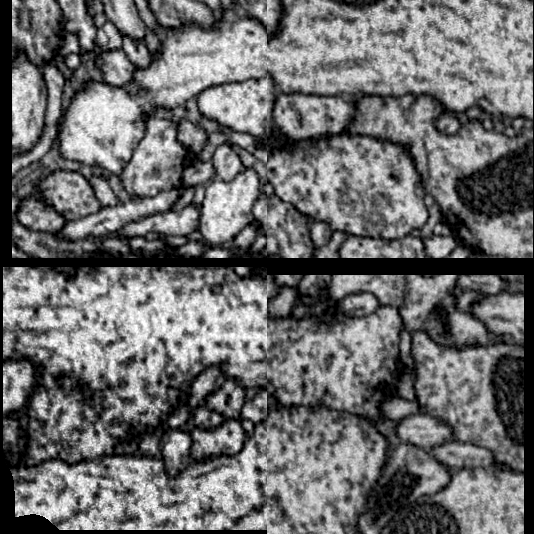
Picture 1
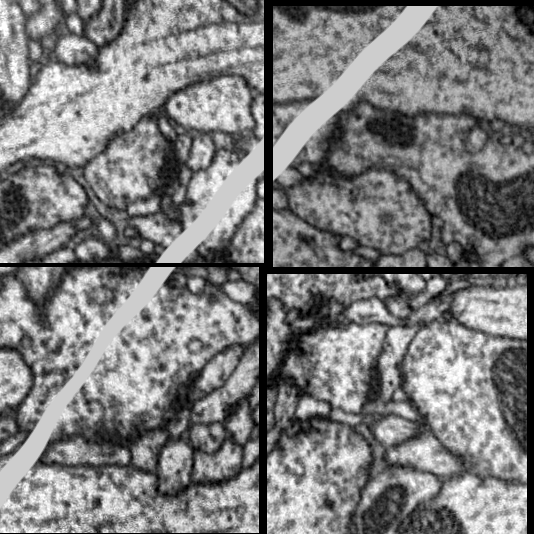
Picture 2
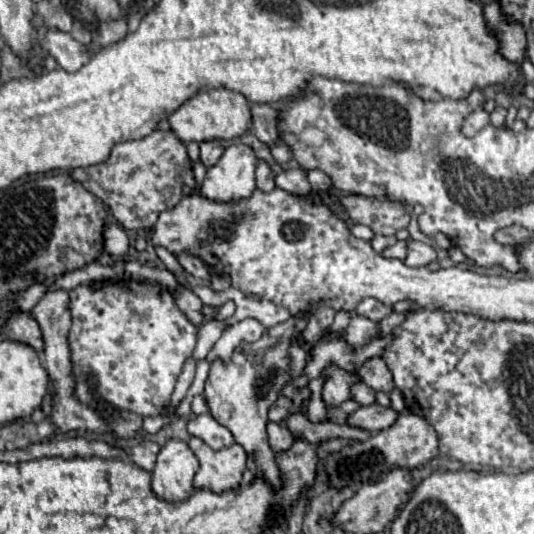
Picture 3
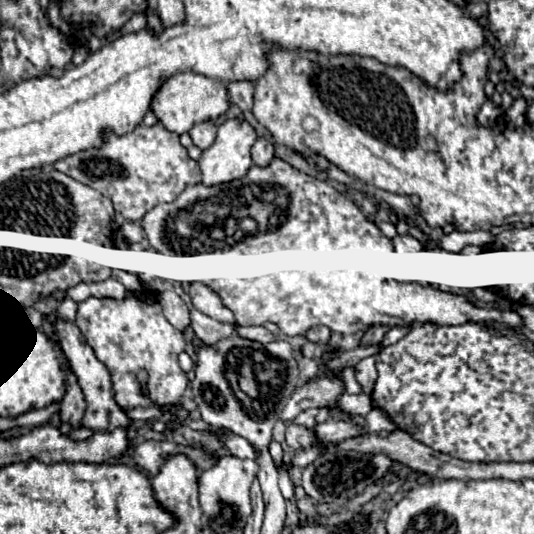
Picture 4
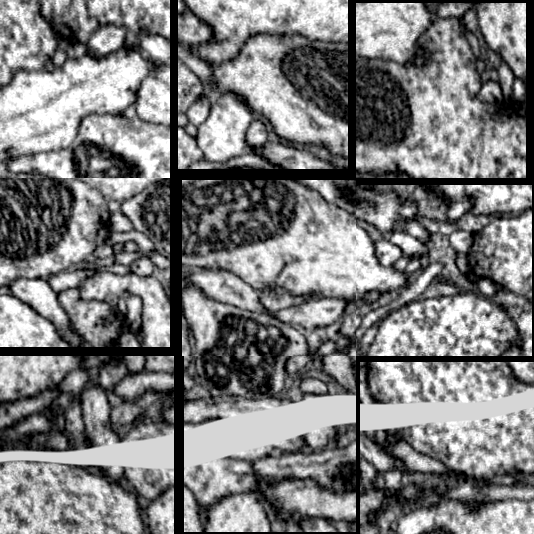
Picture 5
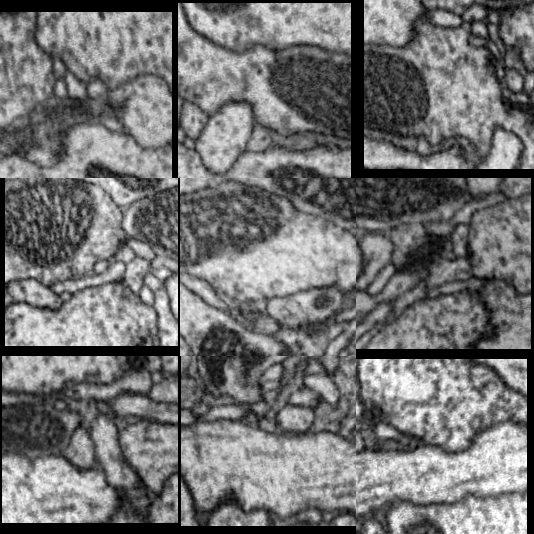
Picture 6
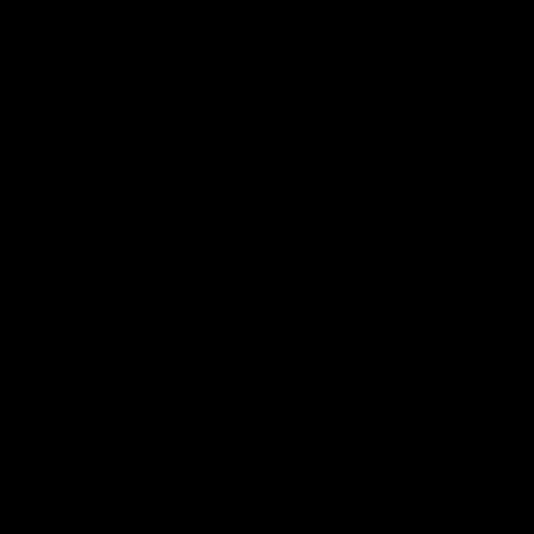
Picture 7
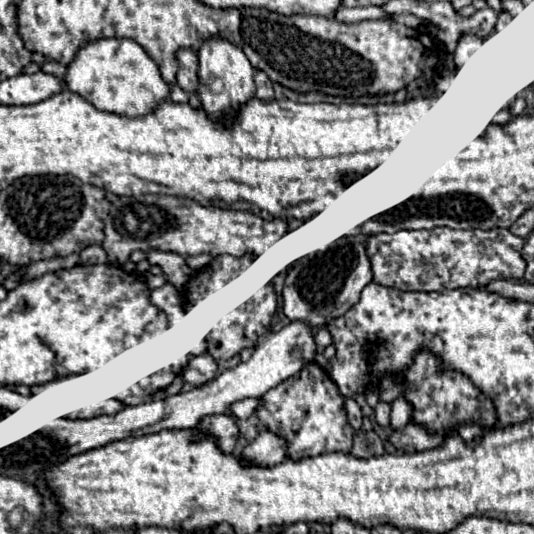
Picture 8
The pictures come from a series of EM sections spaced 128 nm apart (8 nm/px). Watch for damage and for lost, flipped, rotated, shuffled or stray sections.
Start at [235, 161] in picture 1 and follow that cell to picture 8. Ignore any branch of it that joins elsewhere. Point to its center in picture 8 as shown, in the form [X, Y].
[188, 81]

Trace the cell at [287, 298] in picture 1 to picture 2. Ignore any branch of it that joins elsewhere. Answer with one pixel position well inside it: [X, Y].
[215, 408]

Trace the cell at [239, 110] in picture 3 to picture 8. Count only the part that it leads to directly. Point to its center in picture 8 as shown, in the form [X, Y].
[117, 77]

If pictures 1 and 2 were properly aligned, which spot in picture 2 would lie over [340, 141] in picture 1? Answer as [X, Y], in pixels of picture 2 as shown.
[355, 162]

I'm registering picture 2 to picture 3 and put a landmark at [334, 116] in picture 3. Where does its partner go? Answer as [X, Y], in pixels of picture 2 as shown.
[348, 128]

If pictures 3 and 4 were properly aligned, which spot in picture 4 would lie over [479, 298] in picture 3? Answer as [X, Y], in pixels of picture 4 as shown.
[483, 319]

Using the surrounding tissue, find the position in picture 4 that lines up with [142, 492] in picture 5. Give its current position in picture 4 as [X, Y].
[150, 477]

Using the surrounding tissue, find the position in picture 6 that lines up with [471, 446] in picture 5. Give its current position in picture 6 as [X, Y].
[460, 429]

